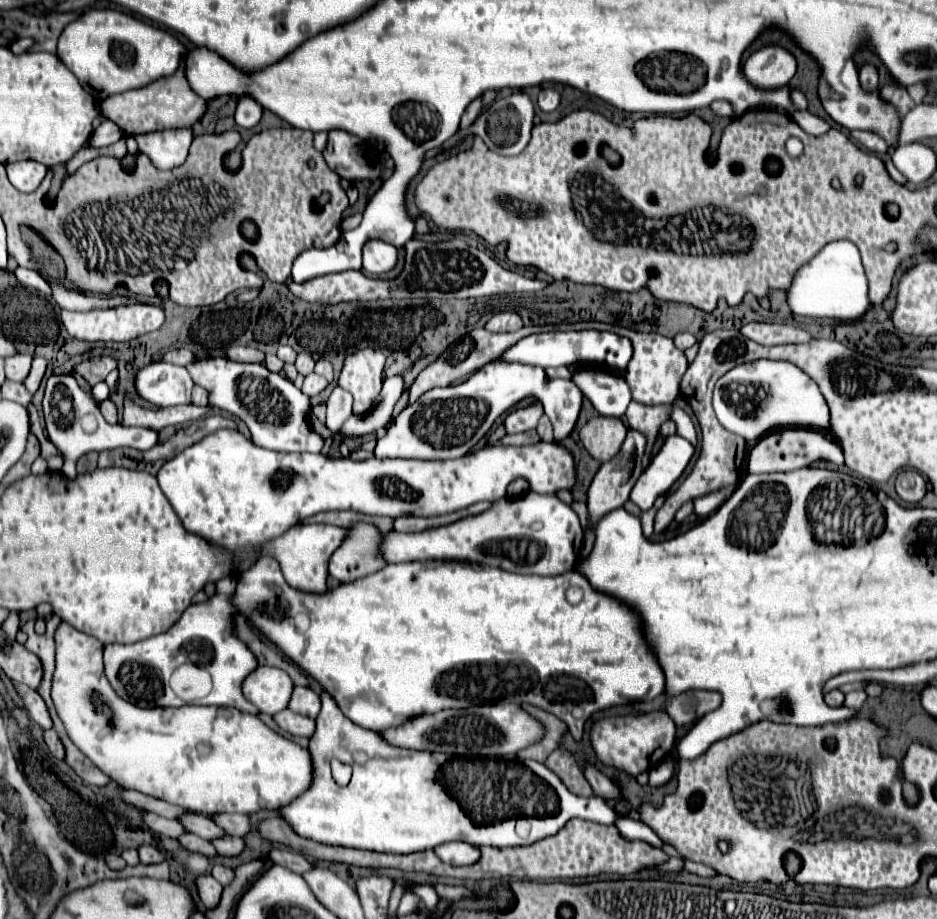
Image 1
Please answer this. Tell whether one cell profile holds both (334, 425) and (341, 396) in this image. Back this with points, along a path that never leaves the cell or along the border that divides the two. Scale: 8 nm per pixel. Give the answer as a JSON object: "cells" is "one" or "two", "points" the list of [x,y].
{"cells":"one","points":[[334,410]]}

